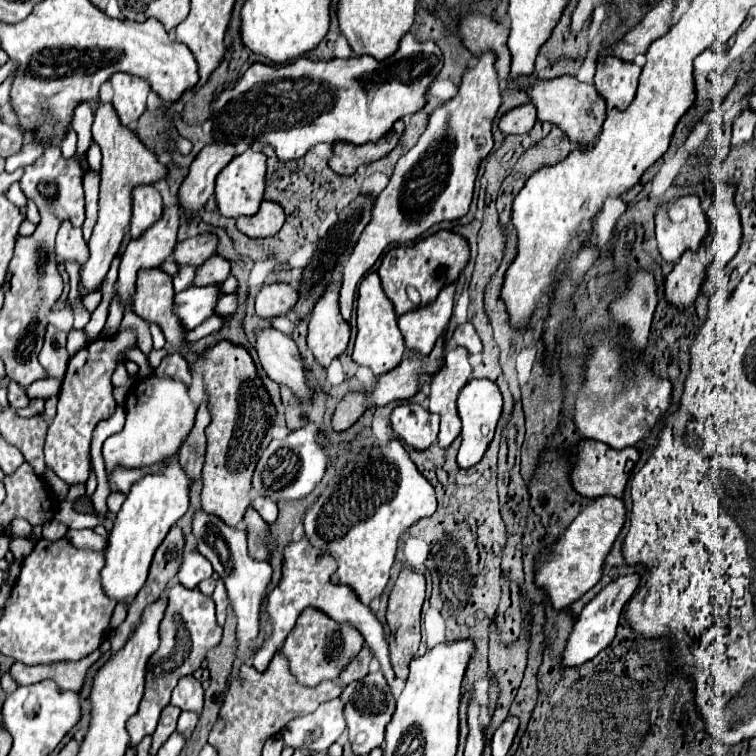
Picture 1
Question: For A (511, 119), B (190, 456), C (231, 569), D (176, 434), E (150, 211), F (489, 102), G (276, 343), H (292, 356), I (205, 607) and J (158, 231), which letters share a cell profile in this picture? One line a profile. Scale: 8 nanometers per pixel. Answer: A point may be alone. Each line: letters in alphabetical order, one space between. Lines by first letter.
A
B
C
D
E
F
G H
I
J

